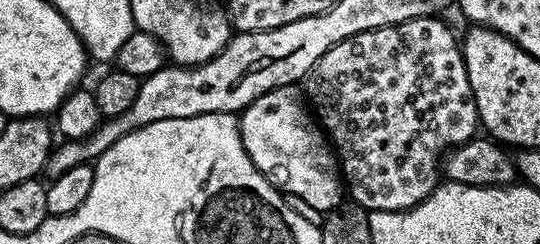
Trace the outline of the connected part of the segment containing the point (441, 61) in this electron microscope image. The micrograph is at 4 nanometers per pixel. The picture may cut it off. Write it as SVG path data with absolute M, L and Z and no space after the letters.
M425 17L411 19L394 25L386 25L378 29L370 29L350 37L346 41L338 41L338 45L331 47L321 59L312 67L306 76L306 99L314 112L321 128L326 132L331 146L334 148L343 182L346 184L347 194L351 202L357 203L365 211L407 211L418 206L426 196L436 190L442 179L442 160L446 153L451 152L464 143L468 143L477 134L478 120L476 117L476 102L470 89L470 81L464 64L464 52L455 35L440 17Z

